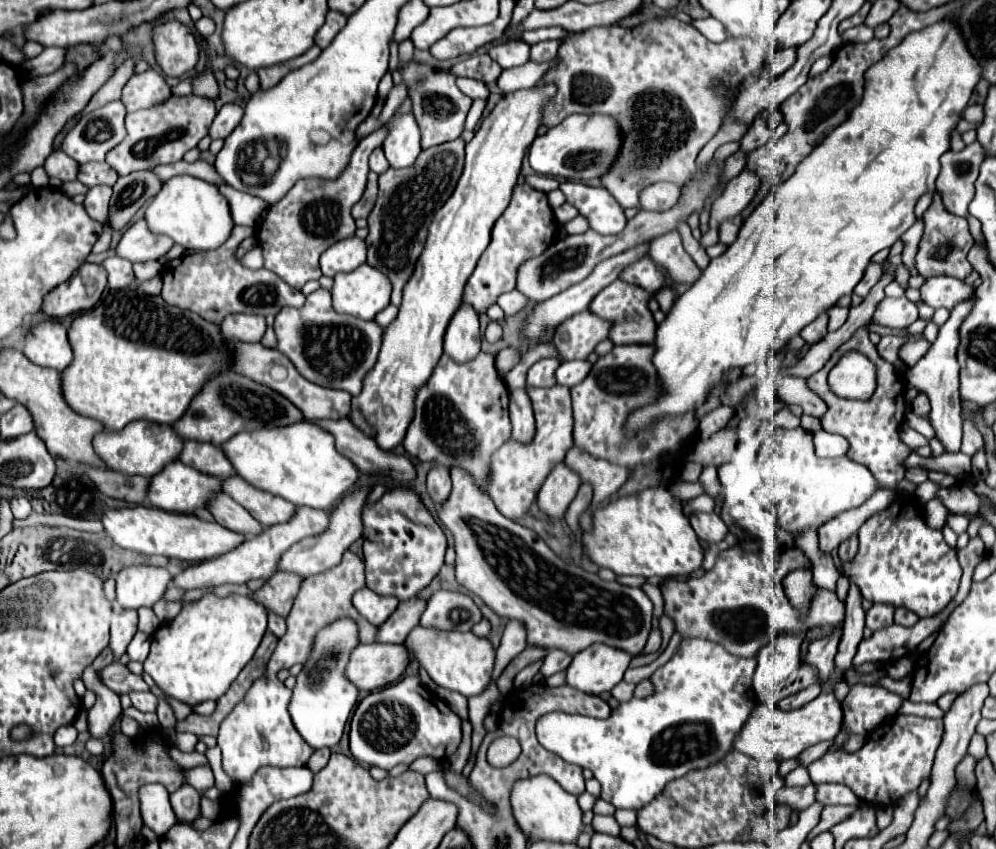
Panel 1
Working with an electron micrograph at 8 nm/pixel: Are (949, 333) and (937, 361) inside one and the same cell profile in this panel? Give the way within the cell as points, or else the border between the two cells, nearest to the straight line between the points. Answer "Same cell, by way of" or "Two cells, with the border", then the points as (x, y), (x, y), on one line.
Same cell, by way of (941, 347)

